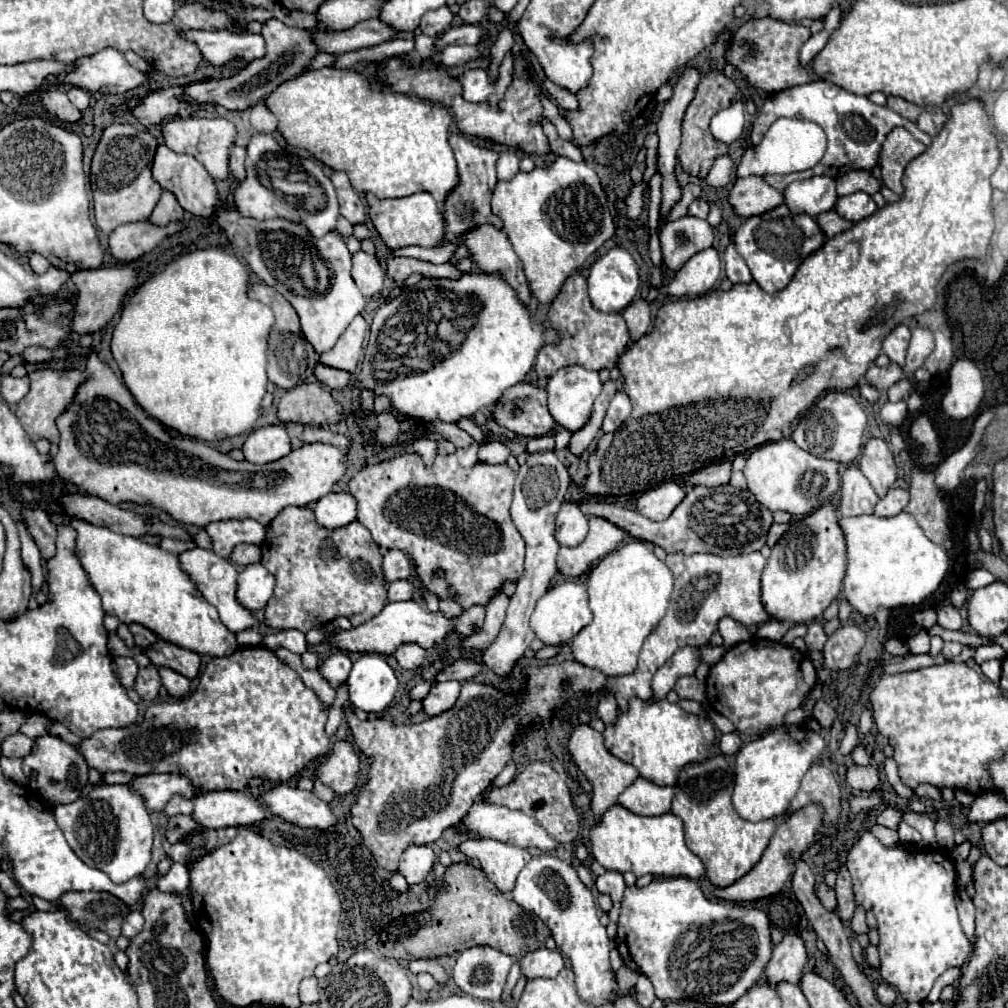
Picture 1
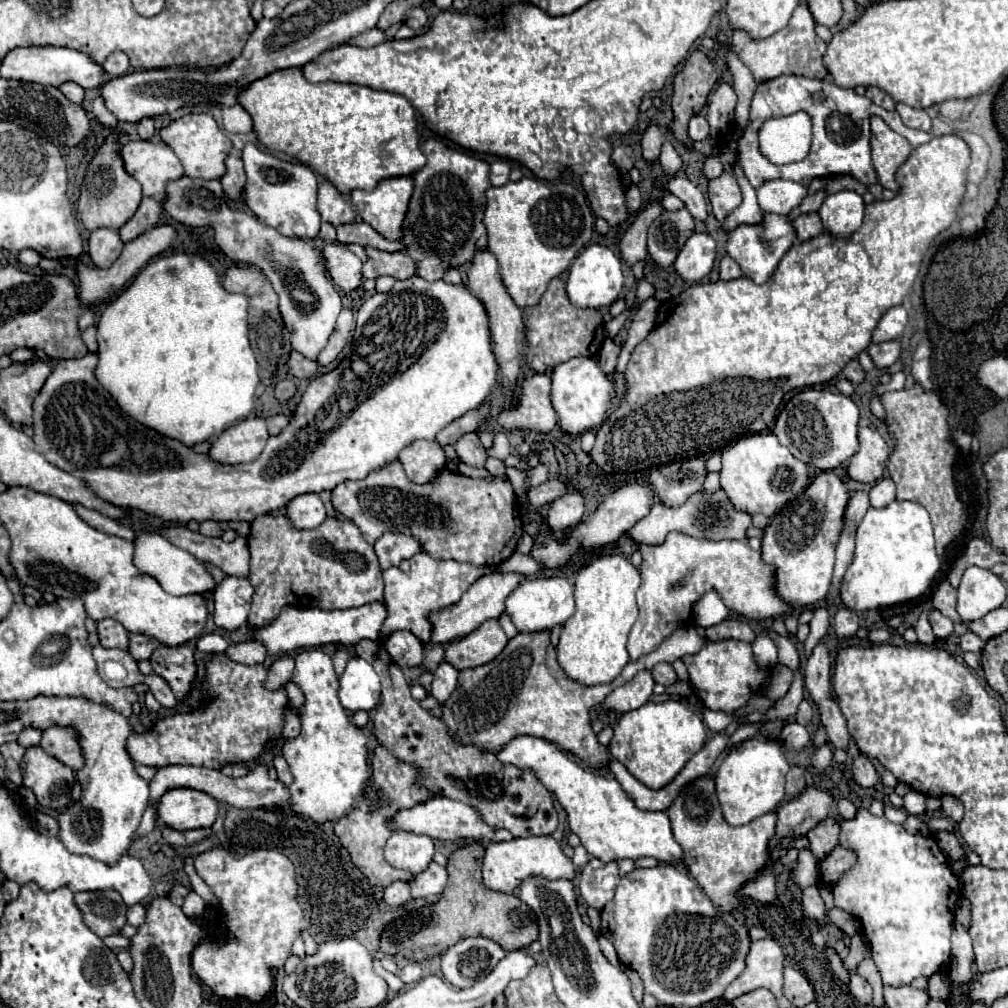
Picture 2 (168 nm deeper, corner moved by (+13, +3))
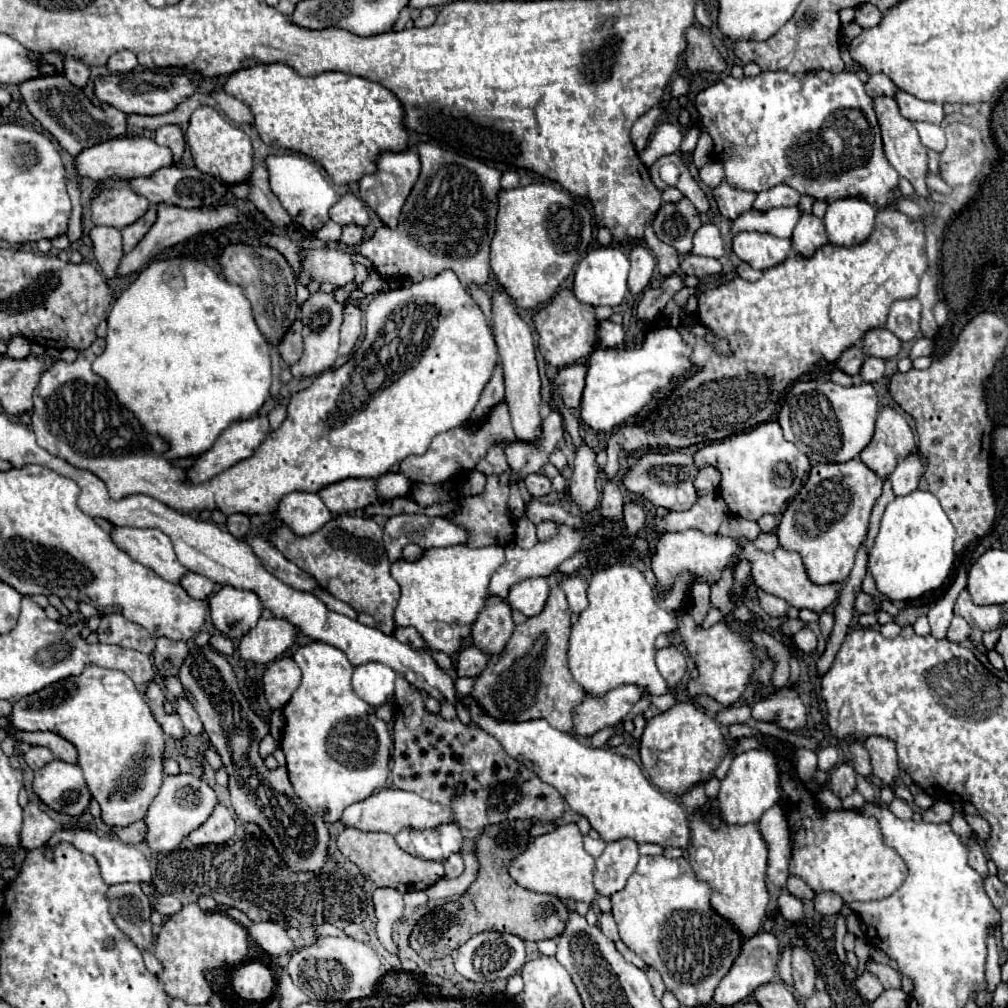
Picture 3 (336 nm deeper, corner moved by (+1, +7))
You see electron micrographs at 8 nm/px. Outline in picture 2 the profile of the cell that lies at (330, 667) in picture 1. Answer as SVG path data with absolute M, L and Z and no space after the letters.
M320 649L298 653L292 681L300 685L306 695L300 713L300 735L296 739L286 739L282 745L282 755L294 775L294 783L288 787L292 793L292 805L298 815L310 817L316 823L336 821L354 807L356 797L368 783L370 769L366 765L366 737L350 723L338 701L338 677L330 655Z

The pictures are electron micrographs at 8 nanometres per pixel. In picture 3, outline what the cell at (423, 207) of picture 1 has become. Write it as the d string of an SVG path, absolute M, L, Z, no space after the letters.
M412 149L396 151L396 153L394 151L384 151L376 159L376 173L364 175L360 179L360 197L372 211L378 213L378 217L384 221L384 225L396 227L400 209L402 209L412 185L416 183L418 173L420 173L420 159L416 157L416 153Z

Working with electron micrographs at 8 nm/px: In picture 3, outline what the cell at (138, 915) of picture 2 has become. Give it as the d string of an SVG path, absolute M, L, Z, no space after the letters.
M166 895L166 897L160 897L160 899L156 901L154 909L160 911L162 915L174 915L174 913L178 913L178 911L182 909L182 903L180 903L180 899L176 899L174 895Z

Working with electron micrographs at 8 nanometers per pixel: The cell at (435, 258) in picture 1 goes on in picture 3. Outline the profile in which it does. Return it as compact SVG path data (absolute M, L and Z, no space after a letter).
M346 225L342 227L342 237L340 237L340 243L346 245L346 247L354 247L362 241L364 237L364 229L358 227L358 225Z

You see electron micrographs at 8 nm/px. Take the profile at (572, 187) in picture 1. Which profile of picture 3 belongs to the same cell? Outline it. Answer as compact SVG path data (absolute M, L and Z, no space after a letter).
M532 183L498 193L496 233L490 245L490 269L520 309L546 303L584 257L594 219L582 201L552 183Z

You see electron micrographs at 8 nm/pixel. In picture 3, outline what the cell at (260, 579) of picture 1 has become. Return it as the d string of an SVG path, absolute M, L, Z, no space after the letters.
M226 585L208 599L208 609L212 625L224 637L242 639L252 627L256 627L262 613L262 603L256 593Z

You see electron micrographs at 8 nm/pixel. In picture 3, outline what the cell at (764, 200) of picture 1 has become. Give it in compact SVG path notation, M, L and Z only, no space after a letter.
M722 181L714 191L712 191L716 203L718 203L718 209L722 213L722 217L734 221L740 213L752 209L752 203L756 199L756 193L752 191L738 191L738 189L732 189L726 181Z

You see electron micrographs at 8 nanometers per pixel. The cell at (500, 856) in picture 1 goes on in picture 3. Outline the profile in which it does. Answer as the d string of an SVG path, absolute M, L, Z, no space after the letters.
M576 823L560 825L556 831L536 837L528 849L514 859L510 865L510 875L518 885L534 893L556 895L564 901L584 901L592 903L596 899L596 889L592 883L594 877L594 857L584 851L582 833Z

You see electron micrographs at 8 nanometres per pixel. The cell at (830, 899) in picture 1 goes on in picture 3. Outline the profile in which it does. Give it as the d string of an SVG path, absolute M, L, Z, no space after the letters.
M818 893L814 897L814 907L822 915L838 915L842 905L844 905L844 901L838 893Z

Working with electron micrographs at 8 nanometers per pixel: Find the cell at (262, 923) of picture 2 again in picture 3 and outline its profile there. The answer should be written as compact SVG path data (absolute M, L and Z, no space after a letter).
M254 961L254 963L244 963L234 967L232 971L232 987L242 999L252 999L252 1001L266 1001L274 993L274 973Z

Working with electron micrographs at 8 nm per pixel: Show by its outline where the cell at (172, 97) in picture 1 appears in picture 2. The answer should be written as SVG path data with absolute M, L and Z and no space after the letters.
M144 117L138 121L138 135L142 139L152 139L152 135L154 135L154 119L152 117Z

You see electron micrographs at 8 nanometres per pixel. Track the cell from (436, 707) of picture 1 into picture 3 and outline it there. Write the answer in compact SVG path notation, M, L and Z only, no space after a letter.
M476 645L466 647L466 649L460 651L460 655L458 655L456 671L458 671L460 677L474 677L474 675L478 677L478 675L486 669L488 659L490 659L490 655L484 653L484 651L480 651Z

